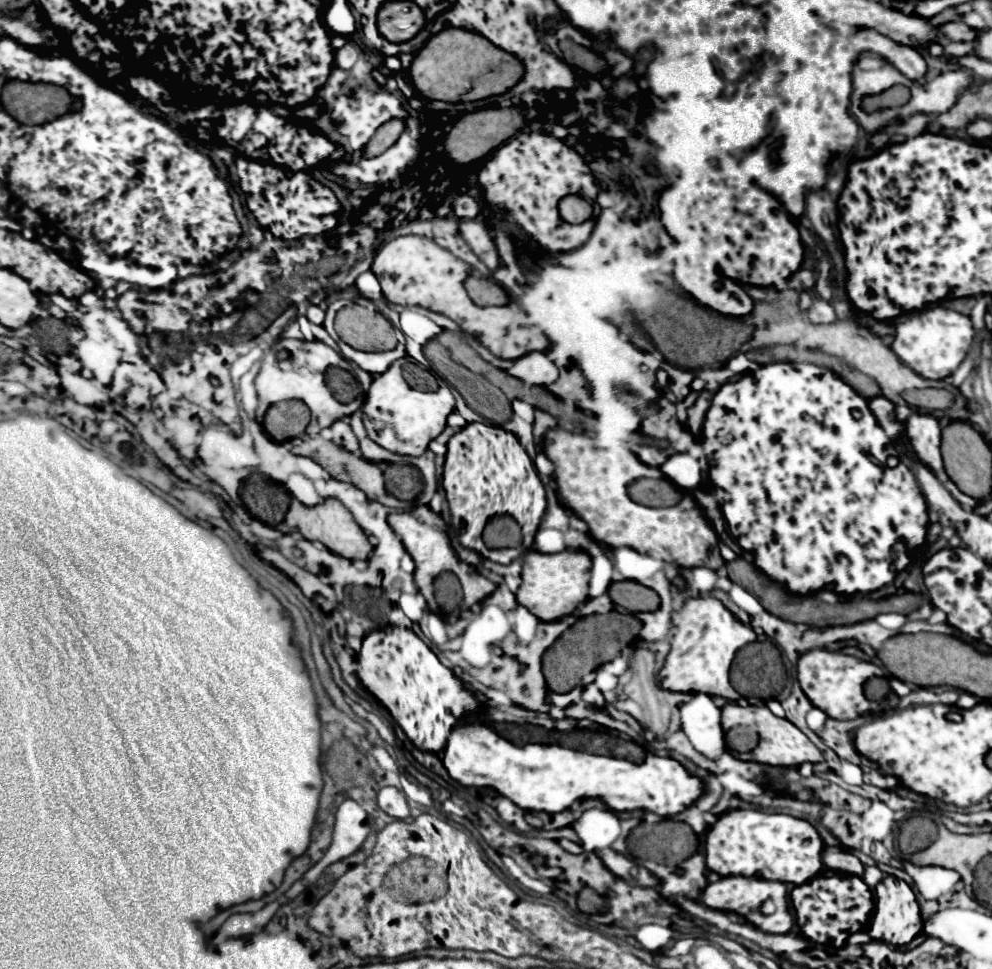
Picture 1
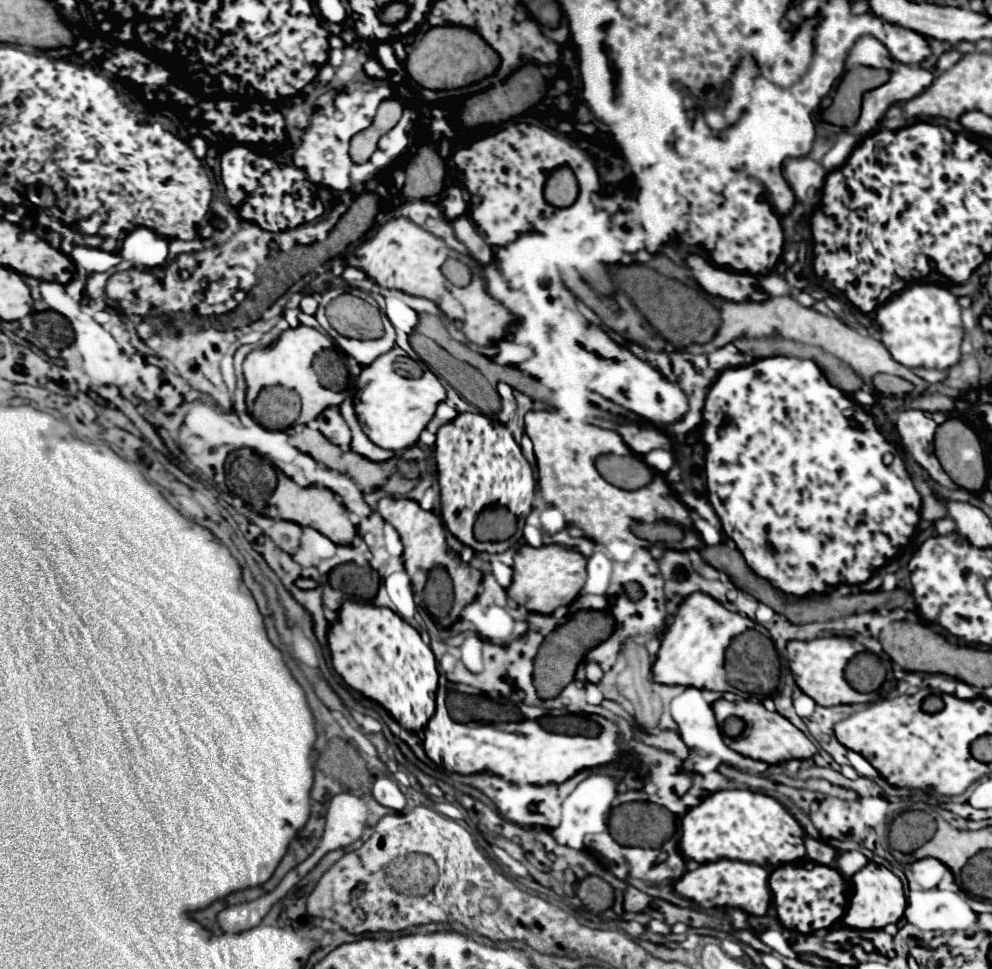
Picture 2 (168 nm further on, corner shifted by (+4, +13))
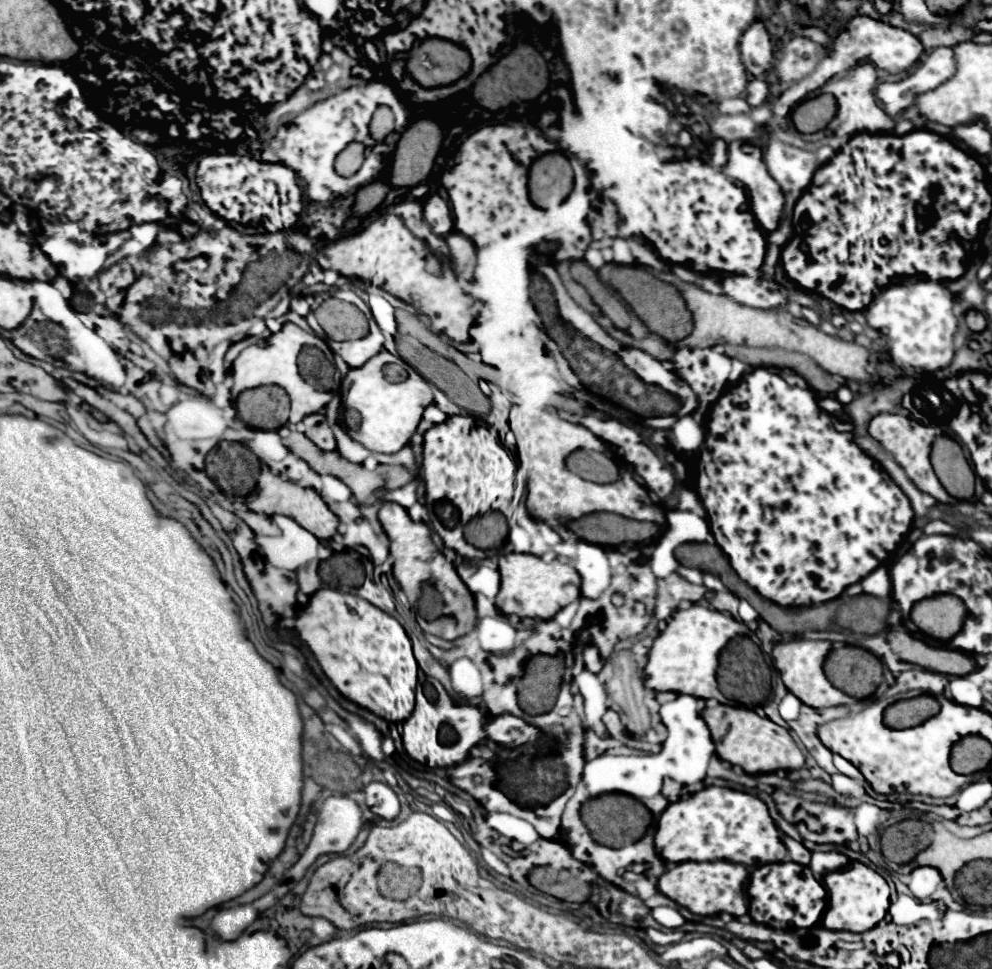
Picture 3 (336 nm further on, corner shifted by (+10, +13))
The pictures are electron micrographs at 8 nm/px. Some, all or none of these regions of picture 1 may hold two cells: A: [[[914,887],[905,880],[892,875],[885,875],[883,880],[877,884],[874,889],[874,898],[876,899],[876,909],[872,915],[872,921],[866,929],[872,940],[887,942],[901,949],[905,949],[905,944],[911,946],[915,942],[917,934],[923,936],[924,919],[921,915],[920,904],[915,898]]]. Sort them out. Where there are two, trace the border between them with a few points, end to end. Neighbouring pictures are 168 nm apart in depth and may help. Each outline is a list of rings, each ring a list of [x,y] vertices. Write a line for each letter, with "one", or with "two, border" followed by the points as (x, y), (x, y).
A: one

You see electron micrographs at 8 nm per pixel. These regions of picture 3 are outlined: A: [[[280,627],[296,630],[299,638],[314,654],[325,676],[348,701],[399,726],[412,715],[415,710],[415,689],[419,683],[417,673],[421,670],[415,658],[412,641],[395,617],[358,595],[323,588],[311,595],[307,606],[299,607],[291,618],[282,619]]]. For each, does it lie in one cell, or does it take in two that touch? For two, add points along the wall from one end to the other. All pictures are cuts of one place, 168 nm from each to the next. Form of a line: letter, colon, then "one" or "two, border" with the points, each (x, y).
A: one

